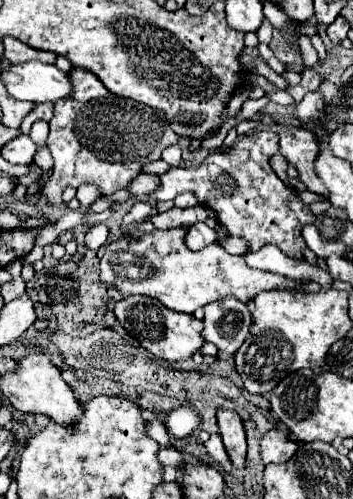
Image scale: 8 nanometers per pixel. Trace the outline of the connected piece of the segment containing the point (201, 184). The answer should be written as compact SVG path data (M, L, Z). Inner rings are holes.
M251 132L237 140L231 150L213 152L197 166L169 168L165 174L159 174L159 186L157 190L149 192L149 198L153 202L165 202L189 190L197 196L201 206L207 206L217 214L219 224L227 226L231 236L245 238L251 246L251 252L265 244L273 244L291 258L303 258L305 242L301 236L301 226L315 222L315 216L309 206L303 204L269 166L269 158L277 150L279 136L275 132Z

